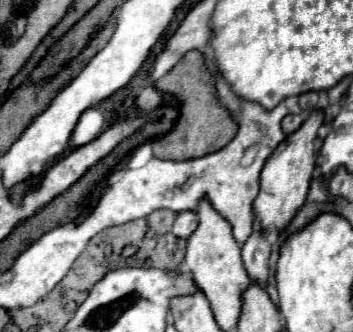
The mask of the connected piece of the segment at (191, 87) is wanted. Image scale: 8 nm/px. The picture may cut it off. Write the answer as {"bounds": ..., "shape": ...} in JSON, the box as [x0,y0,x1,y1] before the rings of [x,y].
{"bounds":[153,51,239,161],"shape":[[[189,51],[165,77],[155,81],[155,87],[163,93],[173,93],[181,99],[181,115],[177,119],[177,125],[167,135],[153,141],[153,153],[159,159],[173,159],[173,161],[185,161],[209,155],[213,151],[223,149],[235,135],[239,125],[227,111],[227,107],[219,101],[215,93],[215,77],[209,73],[205,59],[199,51]]]}

